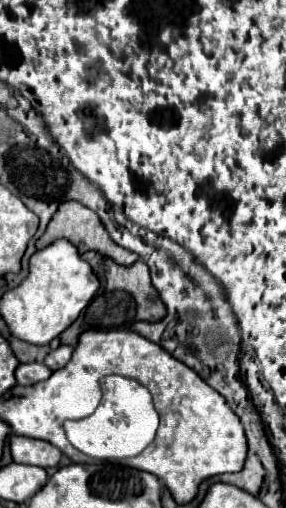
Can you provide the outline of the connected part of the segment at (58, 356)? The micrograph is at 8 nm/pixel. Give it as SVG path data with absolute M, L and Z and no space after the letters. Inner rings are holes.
M61 344L57 350L53 350L53 352L47 354L45 364L47 364L51 370L59 370L59 368L63 368L63 366L71 360L71 354L73 354L73 346Z

